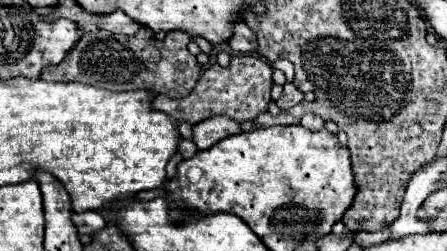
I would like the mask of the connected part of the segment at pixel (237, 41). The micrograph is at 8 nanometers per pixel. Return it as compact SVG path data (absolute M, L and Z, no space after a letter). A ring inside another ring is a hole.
M241 20L233 22L229 46L237 52L255 52L257 50L257 36L253 30L249 30L249 26L245 22L241 22Z

